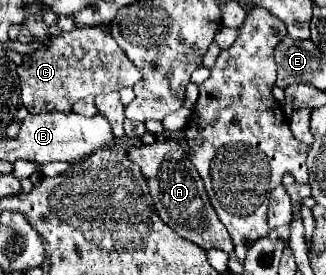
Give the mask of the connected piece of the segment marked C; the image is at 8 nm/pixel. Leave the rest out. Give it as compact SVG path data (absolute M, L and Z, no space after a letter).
M77 25L67 33L49 37L49 45L23 57L23 65L19 65L17 73L21 81L21 101L33 115L43 111L69 113L75 101L85 95L119 91L133 87L141 79L141 71L109 37L109 25L105 25L105 29L101 29L101 25L93 29L81 29Z

